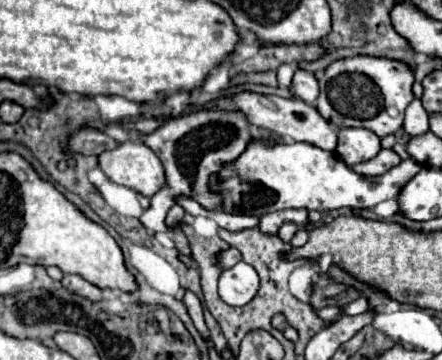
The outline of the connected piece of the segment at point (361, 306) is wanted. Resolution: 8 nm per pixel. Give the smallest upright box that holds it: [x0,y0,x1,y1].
[341,298,367,316]

